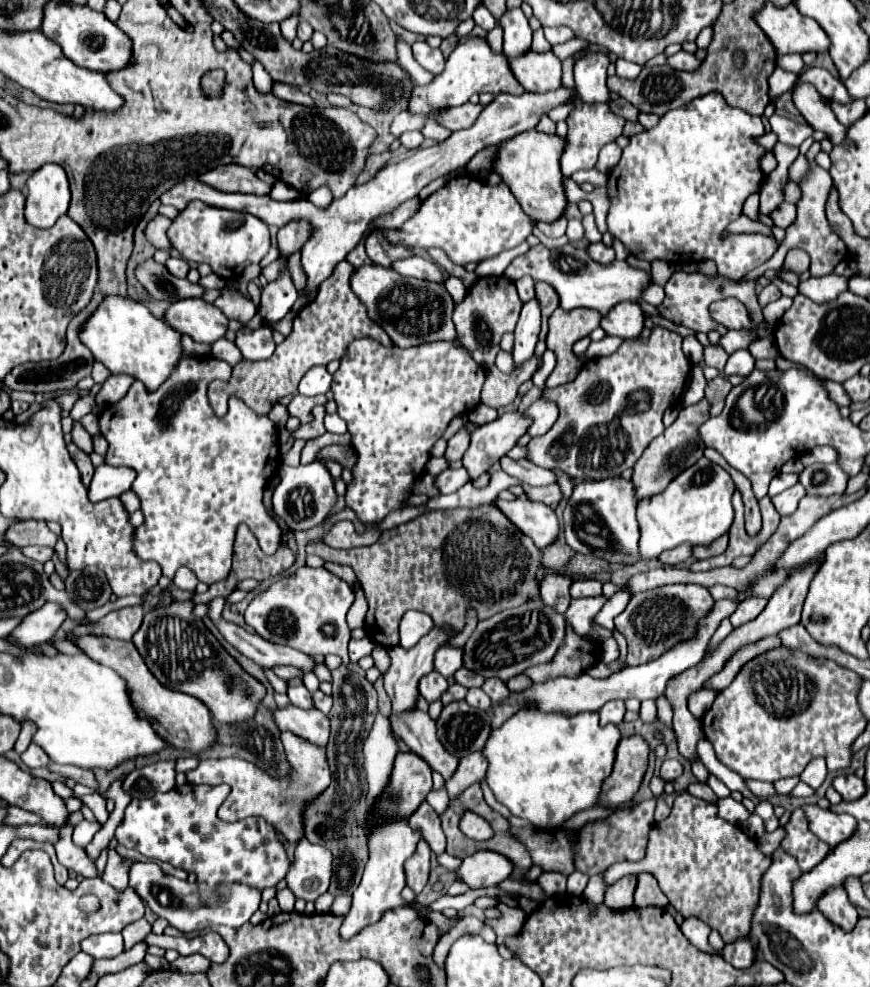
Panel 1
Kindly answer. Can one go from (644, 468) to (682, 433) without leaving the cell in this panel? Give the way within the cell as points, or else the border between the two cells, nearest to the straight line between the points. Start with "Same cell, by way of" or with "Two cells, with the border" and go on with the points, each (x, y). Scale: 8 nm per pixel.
Same cell, by way of (672, 461)

